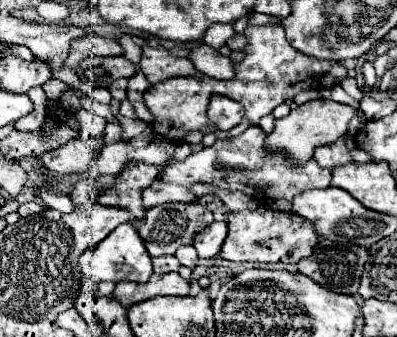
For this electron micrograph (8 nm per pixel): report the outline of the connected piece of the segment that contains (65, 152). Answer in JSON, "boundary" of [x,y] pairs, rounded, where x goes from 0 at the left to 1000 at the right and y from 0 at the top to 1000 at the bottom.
{"boundary":[[[202,407],[186,418],[171,418],[161,436],[126,448],[116,460],[106,460],[106,490],[136,513],[151,519],[196,519],[212,513],[242,466],[247,436],[237,424],[207,418]]]}

